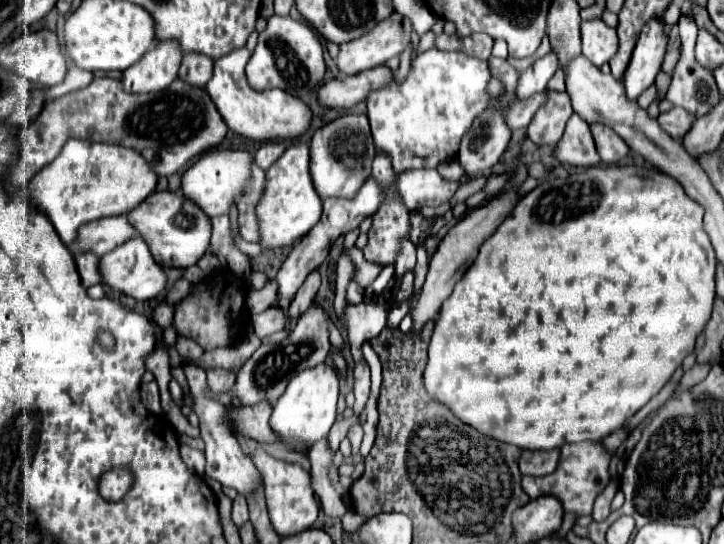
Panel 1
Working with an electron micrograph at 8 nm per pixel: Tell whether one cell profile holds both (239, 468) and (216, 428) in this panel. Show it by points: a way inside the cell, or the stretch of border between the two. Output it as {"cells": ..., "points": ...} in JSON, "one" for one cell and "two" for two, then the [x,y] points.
{"cells":"one","points":[[226,465]]}

